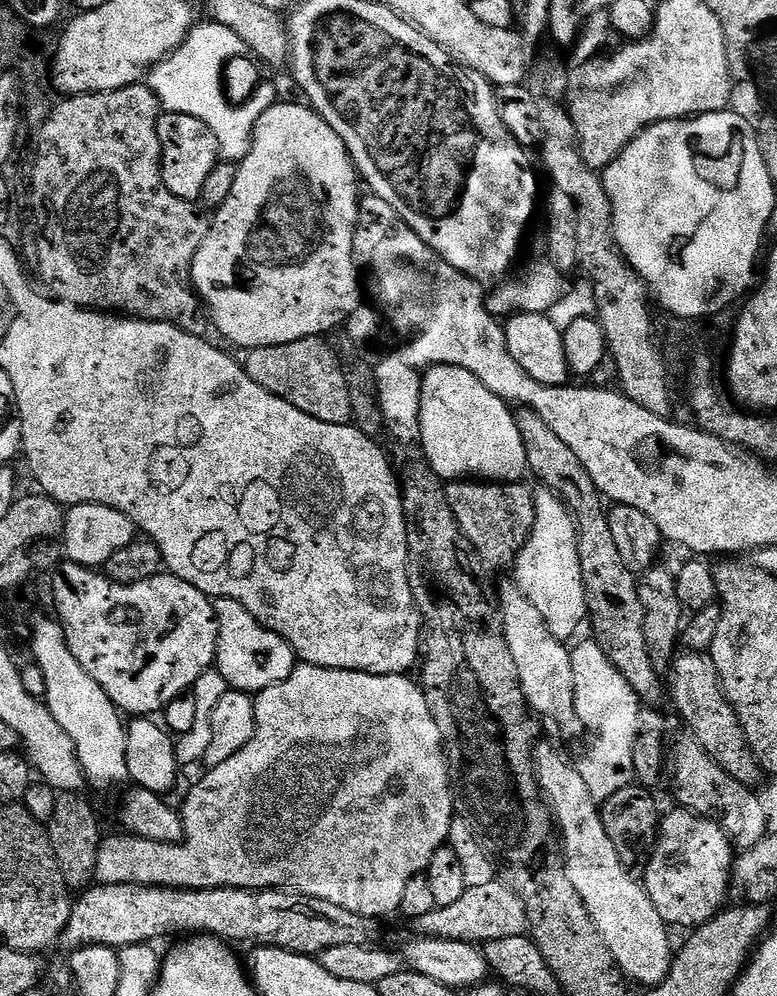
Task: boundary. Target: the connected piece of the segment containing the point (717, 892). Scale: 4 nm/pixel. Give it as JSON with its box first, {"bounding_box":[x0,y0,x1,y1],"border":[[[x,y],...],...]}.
{"bounding_box":[642,807,734,930],"border":[[[682,807],[675,811],[660,821],[656,846],[646,861],[642,883],[665,924],[673,929],[695,930],[729,903],[734,845],[713,820],[695,816]]]}

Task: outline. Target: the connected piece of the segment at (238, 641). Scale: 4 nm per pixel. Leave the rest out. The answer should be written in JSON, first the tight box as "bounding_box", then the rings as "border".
{"bounding_box":[215,600,297,694],"border":[[[216,600],[216,625],[218,642],[216,643],[215,671],[226,678],[229,689],[249,694],[259,694],[278,682],[286,682],[297,666],[297,658],[292,648],[278,634],[262,627],[242,606],[233,600]]]}

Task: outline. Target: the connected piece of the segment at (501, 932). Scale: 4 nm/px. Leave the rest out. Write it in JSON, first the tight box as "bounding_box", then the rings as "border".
{"bounding_box":[410,878,530,946],"border":[[[499,878],[486,882],[486,886],[468,886],[466,894],[462,894],[462,898],[458,898],[451,906],[436,907],[430,910],[430,914],[422,914],[422,918],[411,921],[410,928],[417,936],[446,938],[480,946],[498,938],[527,936],[530,932],[522,898],[518,898],[510,885]]]}

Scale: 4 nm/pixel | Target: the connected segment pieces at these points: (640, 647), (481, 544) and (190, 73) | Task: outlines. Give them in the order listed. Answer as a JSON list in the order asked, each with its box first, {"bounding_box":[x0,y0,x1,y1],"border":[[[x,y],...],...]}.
[{"bounding_box":[515,408,666,706],"border":[[[520,408],[515,417],[526,446],[528,472],[536,475],[544,483],[541,485],[568,507],[576,523],[578,562],[582,564],[582,586],[586,586],[587,623],[590,628],[592,624],[591,639],[619,670],[640,701],[648,706],[655,705],[655,700],[663,696],[665,699],[666,684],[650,658],[644,633],[644,611],[638,598],[638,576],[628,569],[626,562],[622,562],[618,545],[614,543],[614,534],[610,534],[606,501],[594,486],[590,474],[586,474],[586,466],[578,462],[578,454],[574,454],[574,450],[570,450],[570,446],[566,446],[554,434],[554,430],[550,430],[546,422],[538,418],[536,412]]]},{"bounding_box":[444,482,536,569],"border":[[[448,482],[444,484],[444,498],[448,503],[460,535],[470,547],[476,551],[476,556],[488,568],[511,569],[516,563],[522,546],[532,537],[532,527],[536,517],[536,497],[533,489],[527,488],[527,483],[517,482]]]},{"bounding_box":[146,22,277,162],"border":[[[215,22],[197,23],[188,36],[166,59],[147,73],[146,83],[160,100],[164,112],[177,112],[198,118],[210,126],[225,161],[239,162],[246,158],[252,145],[252,131],[258,118],[277,103],[276,88],[261,82],[244,104],[234,104],[225,95],[224,68],[228,61],[245,51],[242,38],[234,30]]]}]

